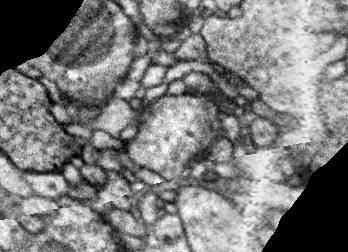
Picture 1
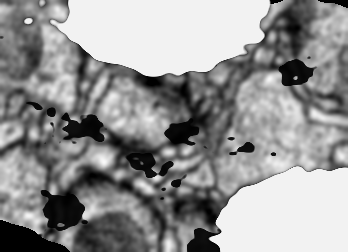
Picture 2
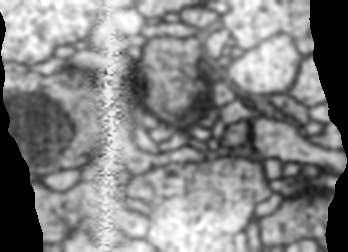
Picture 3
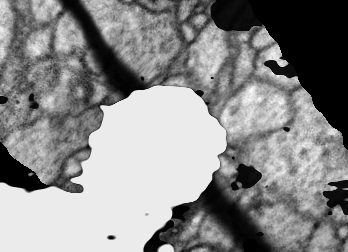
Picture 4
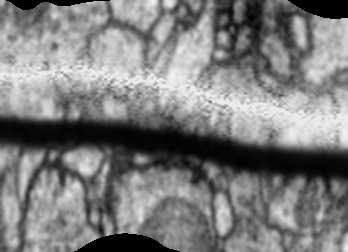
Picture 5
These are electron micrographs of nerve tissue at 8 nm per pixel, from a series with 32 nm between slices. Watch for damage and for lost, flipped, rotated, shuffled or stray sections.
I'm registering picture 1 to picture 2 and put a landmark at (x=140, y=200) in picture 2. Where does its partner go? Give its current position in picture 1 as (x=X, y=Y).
(x=128, y=59)

